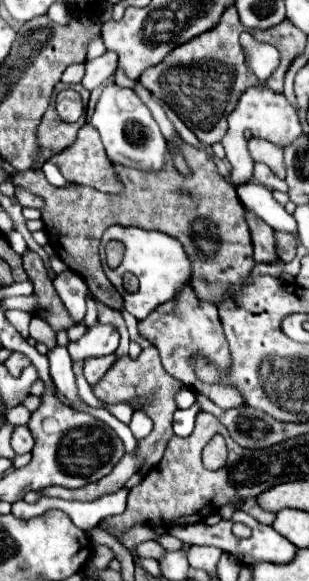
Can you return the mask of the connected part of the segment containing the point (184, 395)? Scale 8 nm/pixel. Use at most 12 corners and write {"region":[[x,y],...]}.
{"region":[[188,387],[176,393],[176,407],[188,409],[194,405],[194,393]]}

